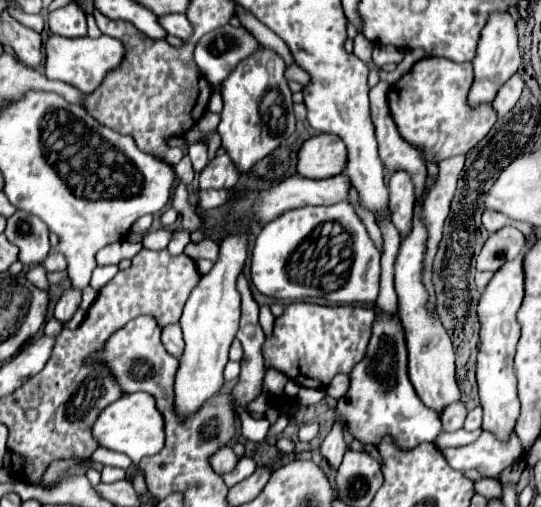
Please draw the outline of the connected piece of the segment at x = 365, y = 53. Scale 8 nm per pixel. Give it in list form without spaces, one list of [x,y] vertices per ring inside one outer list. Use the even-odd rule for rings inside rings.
[[[357,35],[354,39],[354,54],[359,57],[369,68],[369,70],[377,68],[372,61],[373,45],[363,37],[363,35]]]

